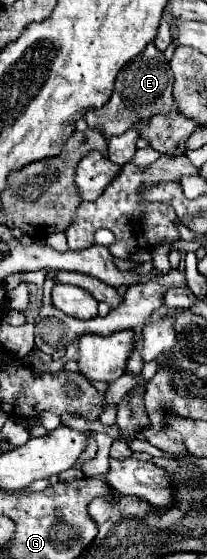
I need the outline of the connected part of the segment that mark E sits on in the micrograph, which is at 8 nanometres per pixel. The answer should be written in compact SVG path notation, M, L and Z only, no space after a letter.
M149 43L143 53L133 57L119 71L111 99L101 109L87 111L85 121L89 123L89 127L103 129L105 137L123 135L141 117L169 113L173 109L173 93L171 91L173 91L173 71L169 69L169 63L167 63L163 51L159 51L153 43Z

